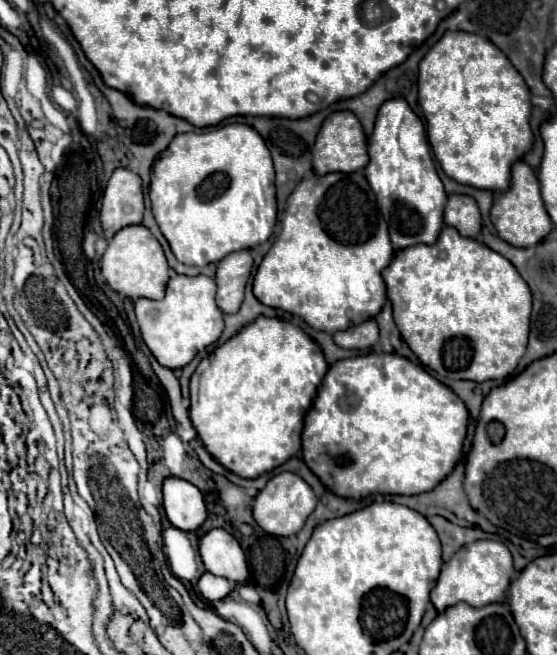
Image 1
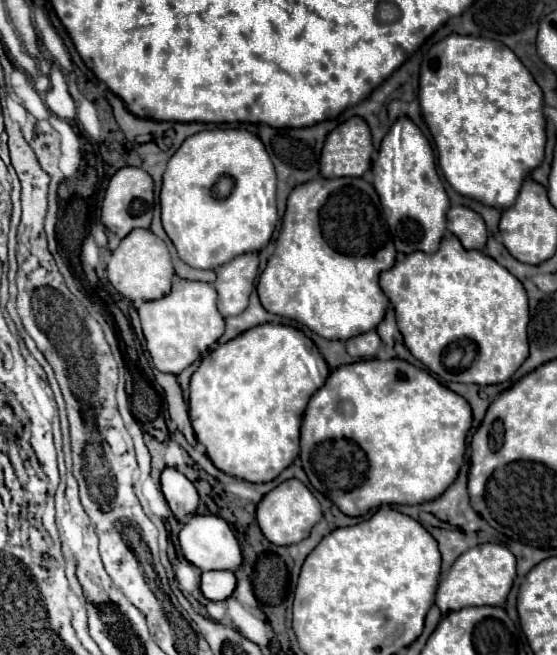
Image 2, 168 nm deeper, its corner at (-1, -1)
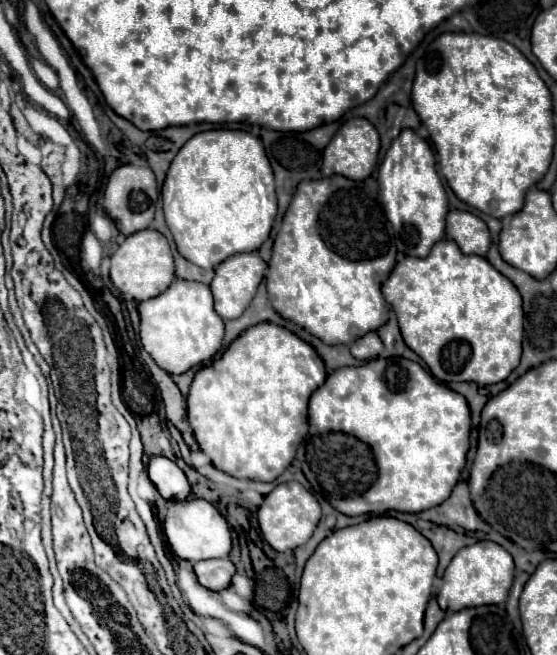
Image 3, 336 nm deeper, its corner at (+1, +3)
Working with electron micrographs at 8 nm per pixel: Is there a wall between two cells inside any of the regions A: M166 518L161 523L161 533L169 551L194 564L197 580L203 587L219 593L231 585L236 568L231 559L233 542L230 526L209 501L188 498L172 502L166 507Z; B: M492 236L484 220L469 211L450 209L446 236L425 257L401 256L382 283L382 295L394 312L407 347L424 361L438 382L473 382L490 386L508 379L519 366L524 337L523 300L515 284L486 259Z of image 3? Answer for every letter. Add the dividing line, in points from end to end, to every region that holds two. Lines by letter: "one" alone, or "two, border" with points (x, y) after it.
A: two, border (230, 557), (206, 558), (193, 563)
B: two, border (445, 237), (450, 238), (467, 254), (485, 256)

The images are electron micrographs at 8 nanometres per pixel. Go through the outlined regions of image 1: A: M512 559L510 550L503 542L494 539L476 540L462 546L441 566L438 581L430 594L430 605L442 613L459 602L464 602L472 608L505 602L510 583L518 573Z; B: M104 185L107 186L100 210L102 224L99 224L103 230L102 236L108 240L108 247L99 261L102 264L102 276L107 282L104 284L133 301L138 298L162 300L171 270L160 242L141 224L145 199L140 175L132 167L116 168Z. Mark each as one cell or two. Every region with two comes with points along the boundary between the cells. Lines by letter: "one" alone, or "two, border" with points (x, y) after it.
A: one
B: two, border (140, 224), (126, 225), (108, 240)

